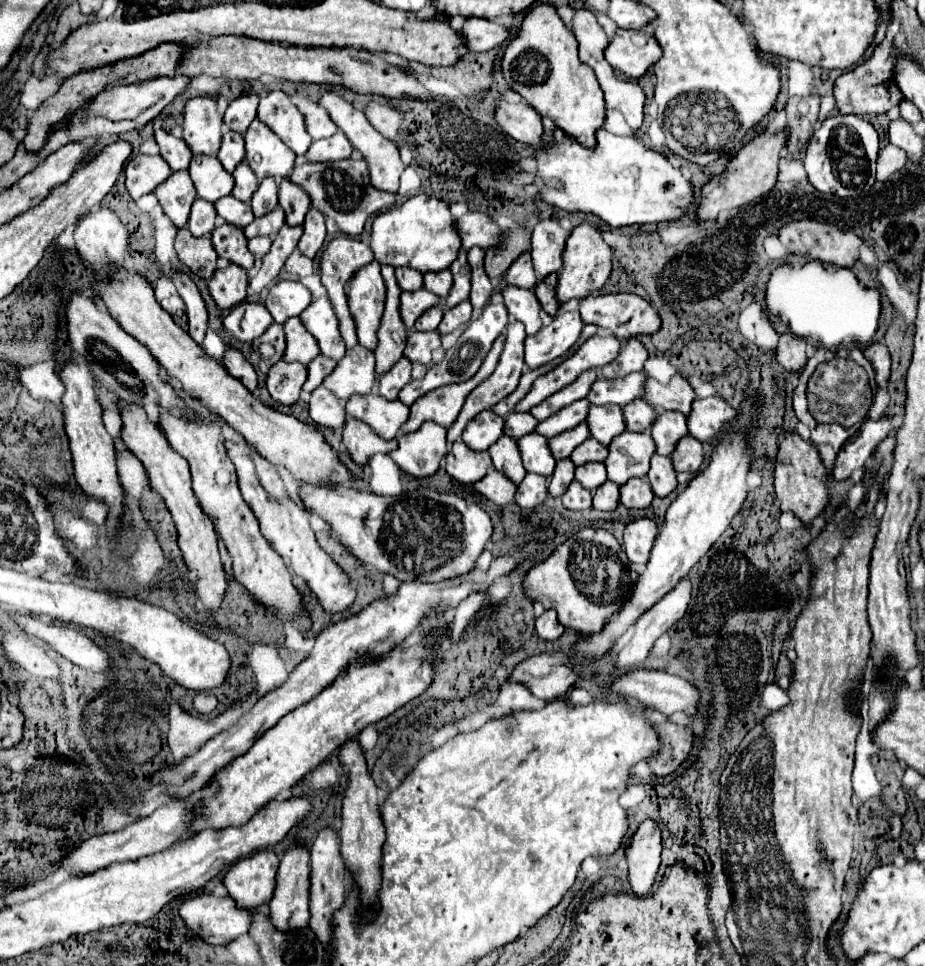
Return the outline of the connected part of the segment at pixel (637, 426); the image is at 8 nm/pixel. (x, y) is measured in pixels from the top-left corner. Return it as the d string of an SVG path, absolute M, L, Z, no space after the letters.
M634 400L632 404L624 406L626 430L632 430L632 432L650 432L656 416L658 412L654 410L654 406L644 400Z

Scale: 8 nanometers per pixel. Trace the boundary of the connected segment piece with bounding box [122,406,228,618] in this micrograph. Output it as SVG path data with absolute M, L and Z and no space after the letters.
M138 406L122 408L122 440L142 460L142 464L150 476L150 486L166 500L166 506L172 512L172 518L178 528L178 548L182 552L184 564L188 566L188 570L196 572L196 576L198 576L198 580L194 584L194 594L196 594L198 602L204 606L208 618L212 618L212 614L222 606L224 592L228 588L228 574L226 574L222 558L220 558L220 546L218 546L218 536L214 532L214 526L212 526L210 518L202 512L202 508L194 496L188 462L168 446L168 440L164 438L160 428L156 424L152 424L148 420L146 412Z

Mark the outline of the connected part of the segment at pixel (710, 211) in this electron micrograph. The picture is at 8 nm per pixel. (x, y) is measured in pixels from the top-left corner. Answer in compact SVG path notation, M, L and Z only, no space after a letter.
M784 132L782 134L774 134L774 136L760 134L750 144L746 144L728 162L728 166L726 166L726 170L722 174L716 174L708 184L702 186L700 206L696 208L696 220L698 222L716 220L722 210L740 208L740 206L744 206L744 204L760 198L762 194L766 194L776 184L776 176L778 176L778 152L780 152L780 148L784 144L786 144L786 134Z

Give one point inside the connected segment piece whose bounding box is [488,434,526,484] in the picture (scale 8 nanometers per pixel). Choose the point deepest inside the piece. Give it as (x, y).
(505, 454)

